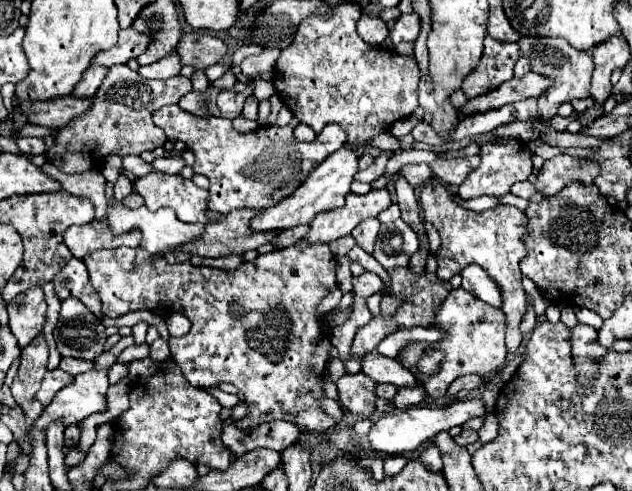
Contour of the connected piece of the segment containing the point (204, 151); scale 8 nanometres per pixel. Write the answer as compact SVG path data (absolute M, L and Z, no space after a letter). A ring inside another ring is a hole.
M166 105L154 113L154 125L164 129L168 139L180 139L194 151L194 171L210 179L208 209L228 215L232 209L266 209L276 205L298 189L308 173L328 155L344 145L346 133L337 123L328 123L312 143L300 143L292 137L298 119L286 127L258 127L252 133L240 133L230 119L192 115L178 105Z

